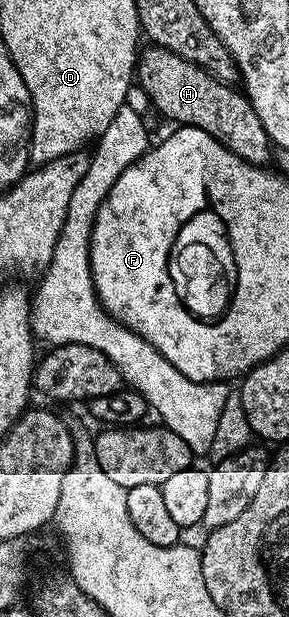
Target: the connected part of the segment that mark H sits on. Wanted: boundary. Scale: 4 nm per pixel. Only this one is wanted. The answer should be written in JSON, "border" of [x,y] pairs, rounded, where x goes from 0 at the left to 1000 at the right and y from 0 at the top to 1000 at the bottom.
{"border":[[[526,71],[505,73],[505,76],[505,81],[498,76],[484,83],[467,109],[467,126],[474,136],[509,149],[516,167],[536,182],[543,178],[557,186],[599,196],[599,201],[702,207],[702,214],[744,220],[744,227],[758,227],[758,233],[772,233],[799,246],[813,246],[813,253],[855,259],[875,269],[917,269],[927,264],[931,243],[938,245],[931,222],[896,188],[882,188],[882,175],[830,144],[810,143],[789,133],[765,133],[706,110],[578,78]]]}

